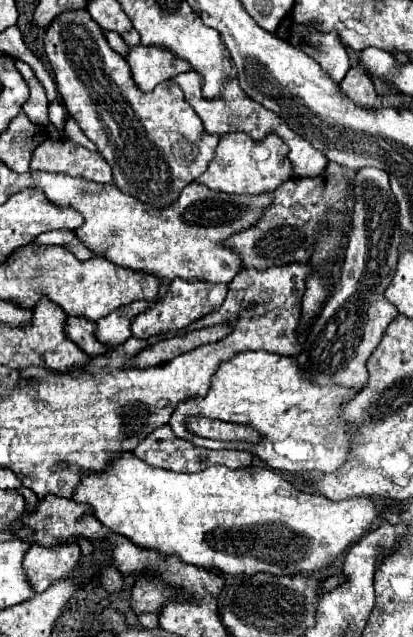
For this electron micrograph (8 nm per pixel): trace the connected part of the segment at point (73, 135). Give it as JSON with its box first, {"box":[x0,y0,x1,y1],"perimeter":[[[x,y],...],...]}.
{"box":[64,118,96,150],"perimeter":[[[68,118],[68,120],[66,120],[66,126],[64,126],[64,138],[72,140],[72,142],[76,142],[76,144],[88,148],[88,150],[96,150],[96,144],[94,144],[92,140],[89,140],[84,132],[80,130],[80,126],[76,124],[74,118]]]}

